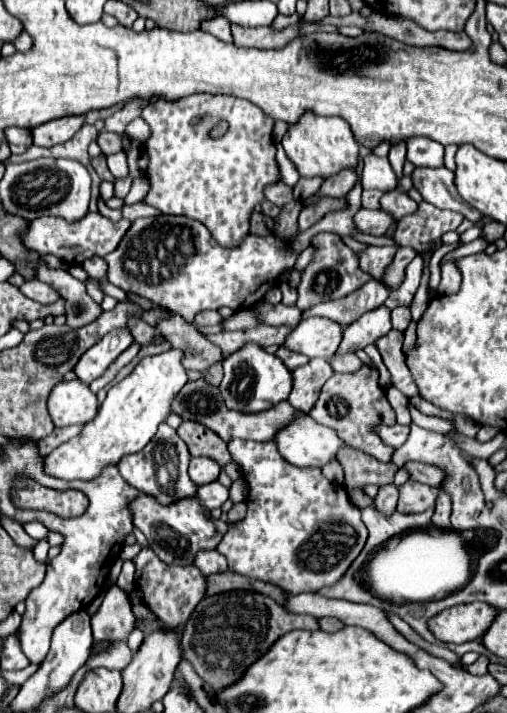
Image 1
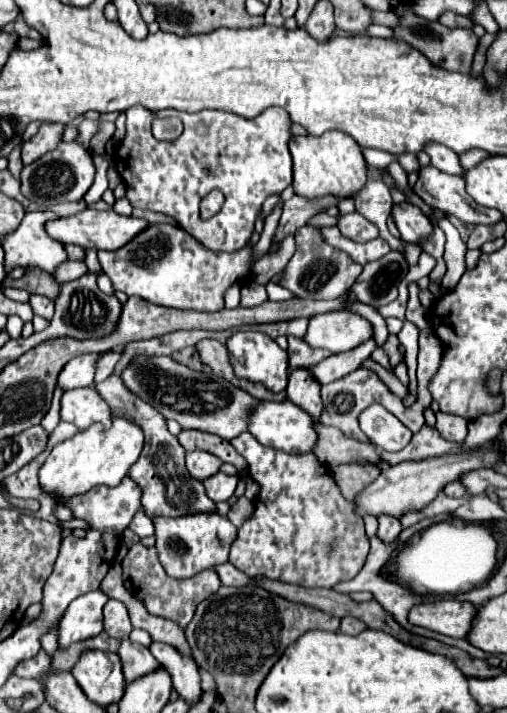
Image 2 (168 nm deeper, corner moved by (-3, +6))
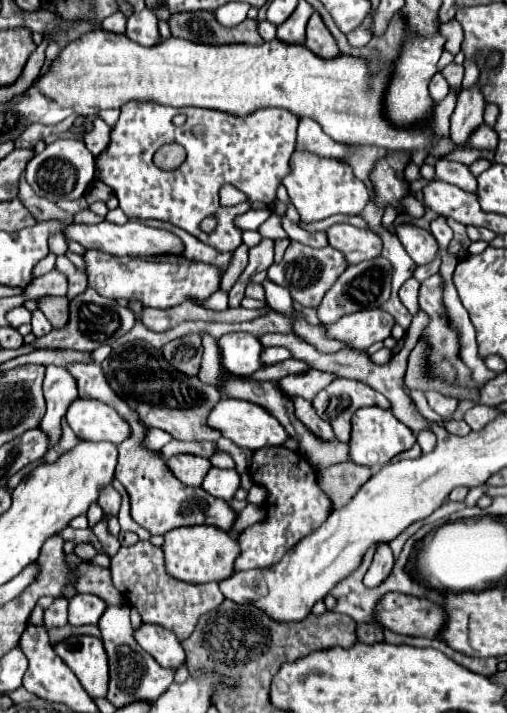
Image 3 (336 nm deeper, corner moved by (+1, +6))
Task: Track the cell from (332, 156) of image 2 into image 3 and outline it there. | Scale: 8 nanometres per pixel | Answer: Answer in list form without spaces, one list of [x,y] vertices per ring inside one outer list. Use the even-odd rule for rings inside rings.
[[[293,153],[291,171],[285,175],[283,185],[289,193],[291,203],[297,207],[301,221],[313,223],[331,215],[359,215],[371,201],[369,189],[359,181],[351,167],[339,159],[313,157],[311,153]]]

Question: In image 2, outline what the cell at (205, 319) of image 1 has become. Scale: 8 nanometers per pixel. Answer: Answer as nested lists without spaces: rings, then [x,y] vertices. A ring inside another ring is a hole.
[[[248,282],[241,288],[240,306],[254,307],[260,305],[268,299],[268,295],[264,285]]]

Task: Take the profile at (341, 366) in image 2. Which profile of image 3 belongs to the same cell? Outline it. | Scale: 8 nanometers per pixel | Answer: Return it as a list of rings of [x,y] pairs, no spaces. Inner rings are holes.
[[[311,369],[307,373],[297,373],[297,375],[287,375],[277,381],[277,387],[287,395],[287,397],[305,397],[307,401],[313,401],[313,397],[325,389],[331,381],[335,379],[333,373],[317,371]]]

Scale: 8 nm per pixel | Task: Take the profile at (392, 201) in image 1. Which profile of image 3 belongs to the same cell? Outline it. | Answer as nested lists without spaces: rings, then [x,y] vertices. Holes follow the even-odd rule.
[[[399,225],[397,227],[397,237],[403,243],[405,251],[409,253],[409,257],[417,265],[427,265],[437,257],[439,245],[429,231],[413,227],[413,225]]]

